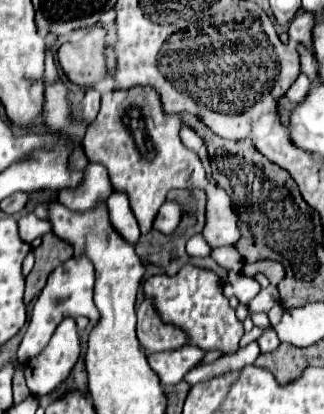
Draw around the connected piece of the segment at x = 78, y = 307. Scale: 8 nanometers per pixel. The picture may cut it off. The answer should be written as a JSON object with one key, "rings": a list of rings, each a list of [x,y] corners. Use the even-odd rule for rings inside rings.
{"rings":[[[73,257],[65,263],[61,263],[49,275],[45,289],[41,291],[41,295],[33,307],[33,317],[29,321],[29,329],[27,329],[27,333],[19,345],[19,351],[17,351],[17,359],[23,365],[29,359],[37,357],[45,349],[45,345],[49,343],[53,331],[57,329],[57,325],[61,323],[63,317],[79,317],[79,315],[91,317],[91,311],[97,311],[93,305],[93,285],[95,285],[95,271],[93,271],[93,265],[87,257],[77,257],[77,259]],[[55,285],[57,285],[57,293],[55,293]]]}

